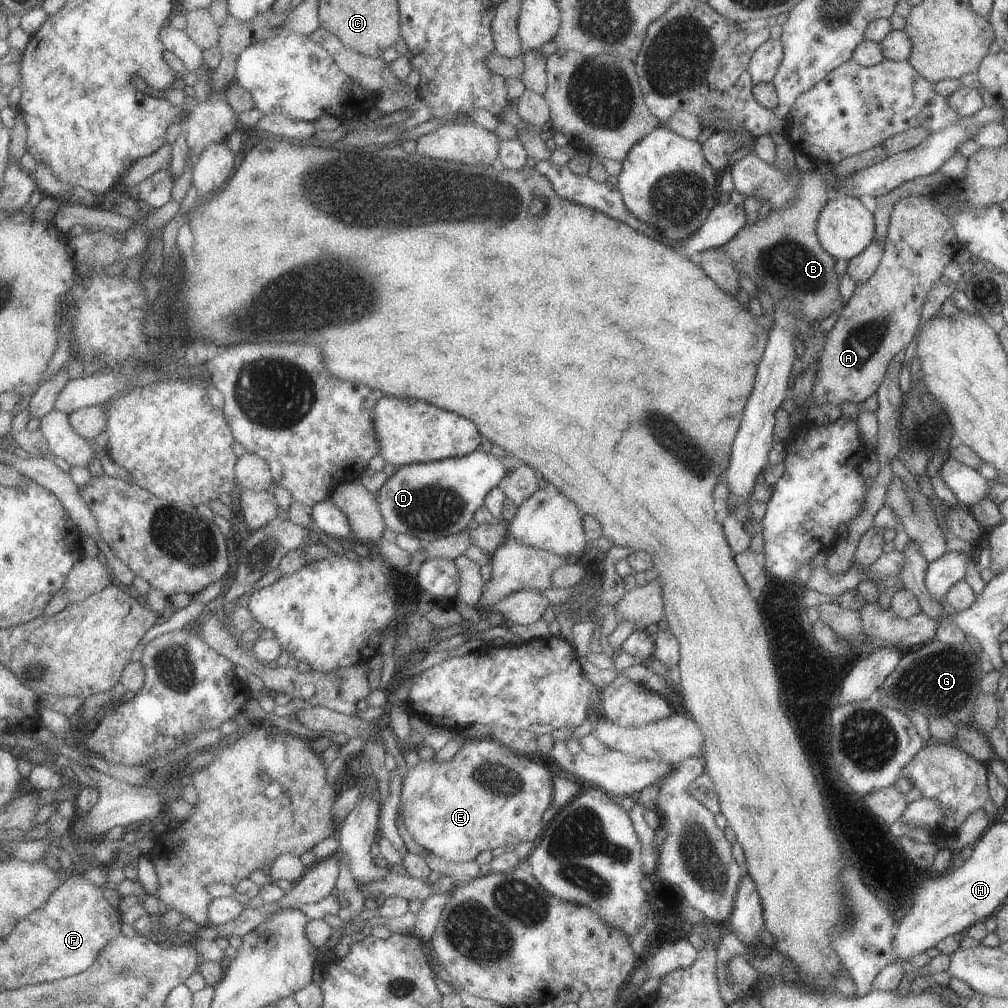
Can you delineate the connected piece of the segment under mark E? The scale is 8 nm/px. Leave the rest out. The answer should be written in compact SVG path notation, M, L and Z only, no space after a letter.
M493 738L484 740L478 739L477 741L462 742L462 746L459 749L457 755L451 760L433 759L421 760L418 768L410 768L409 775L405 779L405 784L402 788L402 800L400 802L401 814L405 818L405 826L412 834L413 838L429 852L434 852L438 856L452 860L458 863L467 863L476 861L479 855L486 851L496 850L496 848L512 845L514 847L520 846L524 842L536 842L540 840L546 833L548 825L544 821L544 814L548 810L555 808L556 798L556 777L550 775L550 768L542 762L536 762L532 760L528 755L519 755L509 746L506 746L500 741L496 741Z

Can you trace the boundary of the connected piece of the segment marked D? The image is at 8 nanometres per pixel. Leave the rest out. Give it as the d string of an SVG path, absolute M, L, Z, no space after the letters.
M476 451L468 456L436 462L420 462L397 468L395 474L377 492L386 524L397 534L416 536L427 545L430 541L448 538L468 529L478 510L486 505L490 492L511 474L492 453Z

